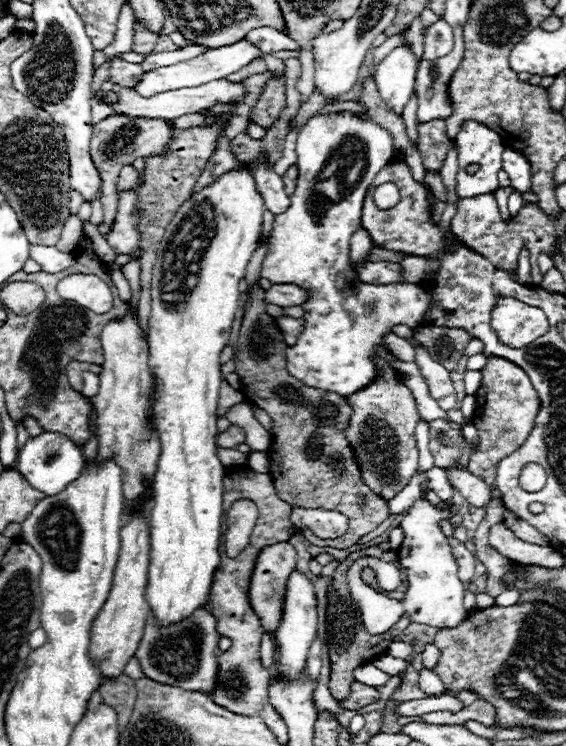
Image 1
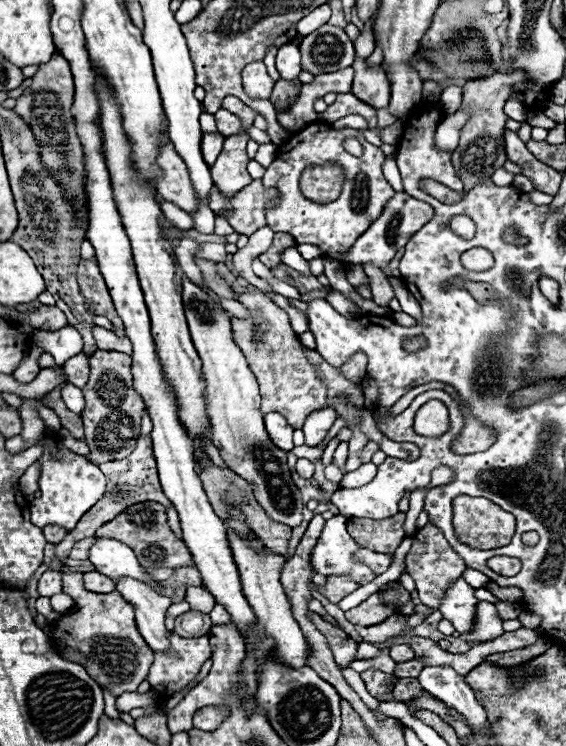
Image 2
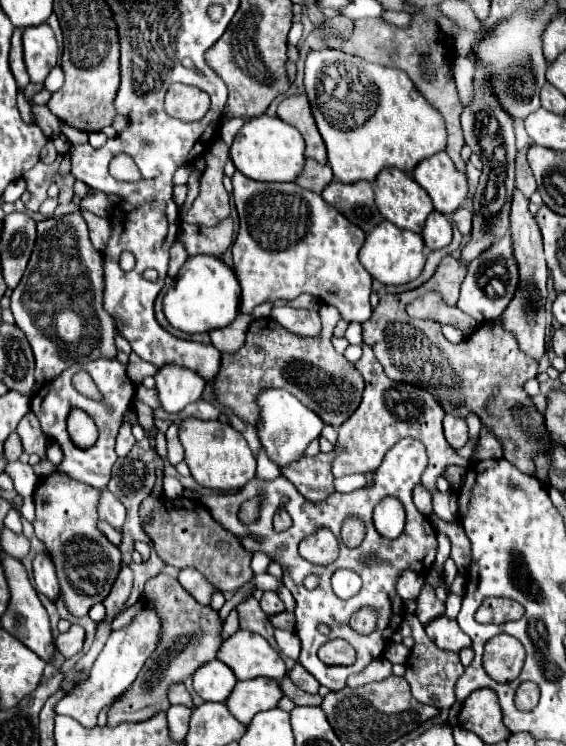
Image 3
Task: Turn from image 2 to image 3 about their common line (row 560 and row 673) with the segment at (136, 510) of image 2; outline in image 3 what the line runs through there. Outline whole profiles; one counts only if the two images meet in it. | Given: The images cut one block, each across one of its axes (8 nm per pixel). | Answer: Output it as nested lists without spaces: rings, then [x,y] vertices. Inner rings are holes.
[[[158,574],[146,582],[146,594],[154,598],[154,606],[158,606],[158,614],[162,614],[162,642],[154,652],[154,658],[146,662],[134,684],[124,692],[120,702],[116,702],[108,710],[106,726],[118,726],[122,722],[142,722],[152,718],[154,714],[168,710],[170,702],[166,698],[166,690],[174,682],[184,682],[184,678],[192,676],[202,664],[216,658],[220,648],[220,630],[222,622],[218,612],[210,606],[198,604],[178,582],[178,578],[168,574]]]

